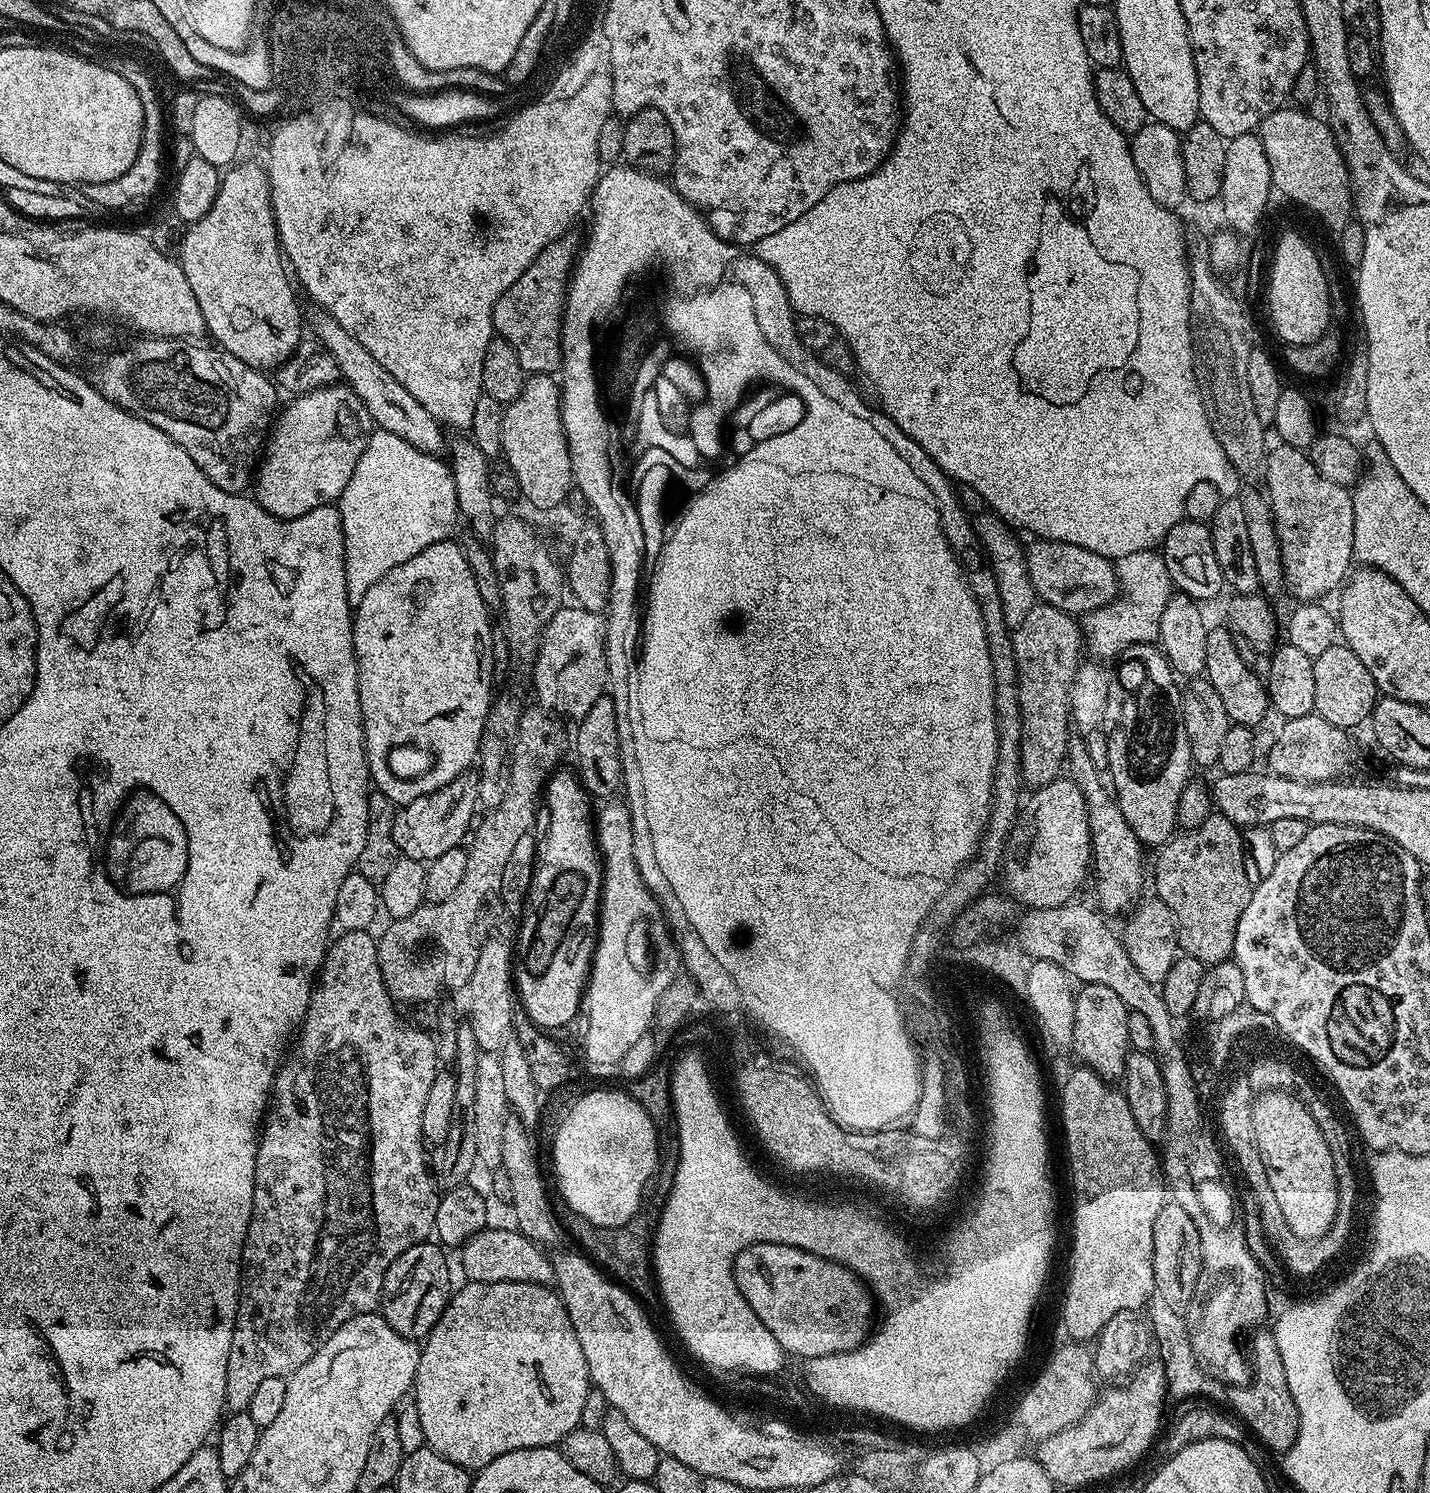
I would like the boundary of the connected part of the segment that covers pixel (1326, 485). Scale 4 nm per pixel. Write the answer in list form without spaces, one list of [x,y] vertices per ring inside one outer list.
[[[1279,446],[1267,453],[1263,483],[1268,483],[1266,499],[1272,510],[1276,541],[1280,544],[1280,564],[1284,568],[1283,587],[1289,588],[1300,602],[1316,602],[1327,592],[1335,593],[1343,585],[1354,564],[1354,506],[1352,493],[1343,484],[1330,482],[1313,466],[1301,449]]]

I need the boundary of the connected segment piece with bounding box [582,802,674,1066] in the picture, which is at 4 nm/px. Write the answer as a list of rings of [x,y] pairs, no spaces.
[[[612,802],[605,803],[605,808],[602,809],[601,812],[599,809],[594,816],[594,831],[596,833],[596,842],[602,861],[602,883],[600,885],[600,911],[598,913],[598,939],[596,942],[596,951],[592,958],[590,975],[586,985],[586,995],[582,1001],[582,1016],[585,1016],[585,1018],[588,1019],[588,1029],[586,1029],[584,1035],[582,1035],[584,1054],[589,1065],[599,1064],[599,1066],[605,1066],[609,1061],[617,1060],[617,1057],[620,1057],[621,1053],[624,1053],[629,1045],[633,1045],[633,1041],[636,1041],[642,1036],[640,1035],[640,1032],[648,1032],[649,1029],[653,1027],[657,1009],[655,1003],[658,1001],[657,993],[661,993],[665,988],[669,975],[673,971],[674,963],[672,947],[669,947],[668,938],[664,934],[663,918],[665,916],[665,911],[661,908],[661,902],[656,899],[656,896],[647,888],[646,883],[643,882],[642,875],[639,874],[638,866],[636,866],[634,862],[630,810],[628,809],[628,805],[624,802],[619,802],[619,804],[610,803]]]

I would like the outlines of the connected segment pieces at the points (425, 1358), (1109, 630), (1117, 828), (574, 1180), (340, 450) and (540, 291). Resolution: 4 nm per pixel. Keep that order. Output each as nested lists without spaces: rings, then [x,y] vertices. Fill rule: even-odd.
[[[468,1282],[465,1285],[465,1288],[457,1287],[453,1291],[447,1306],[444,1307],[444,1313],[440,1315],[438,1322],[430,1330],[430,1334],[423,1341],[420,1350],[420,1361],[418,1362],[416,1382],[414,1385],[414,1402],[418,1406],[418,1418],[422,1422],[422,1434],[424,1435],[425,1445],[431,1448],[432,1451],[442,1454],[442,1458],[446,1458],[450,1462],[454,1462],[458,1466],[469,1470],[485,1468],[487,1464],[494,1462],[494,1458],[502,1458],[502,1454],[510,1454],[514,1450],[522,1450],[523,1448],[551,1448],[559,1445],[560,1441],[566,1438],[566,1434],[570,1434],[570,1430],[580,1427],[582,1405],[586,1403],[586,1394],[590,1390],[586,1354],[582,1354],[582,1345],[578,1343],[578,1334],[574,1334],[574,1326],[570,1322],[568,1311],[564,1309],[564,1301],[560,1299],[559,1295],[551,1287],[542,1284],[531,1284],[530,1282],[494,1282],[493,1284],[473,1284]]]
[[[1156,550],[1126,554],[1118,561],[1118,580],[1126,588],[1126,599],[1116,608],[1082,620],[1083,638],[1093,640],[1097,654],[1117,654],[1118,650],[1131,648],[1133,644],[1159,641],[1159,618],[1174,593],[1164,557]]]
[[[1080,744],[1069,745],[1065,756],[1065,771],[1067,779],[1078,786],[1084,796],[1084,804],[1088,809],[1089,830],[1092,832],[1092,858],[1094,861],[1094,896],[1100,899],[1099,907],[1105,913],[1116,912],[1119,908],[1124,908],[1140,892],[1140,887],[1144,884],[1144,856],[1140,839],[1130,830],[1122,810],[1116,812],[1112,804],[1108,804],[1108,796],[1092,784],[1094,777],[1088,776],[1088,764],[1090,754],[1086,748]],[[1096,788],[1096,792],[1092,792]],[[1108,911],[1108,912],[1107,912]]]
[[[625,1091],[594,1094],[577,1104],[577,1109],[572,1111],[569,1120],[561,1128],[556,1148],[560,1176],[560,1185],[556,1188],[558,1194],[566,1199],[570,1212],[599,1227],[618,1228],[628,1223],[641,1209],[638,1197],[642,1187],[653,1179],[659,1167],[658,1132],[658,1126],[646,1110]]]
[[[347,386],[320,387],[296,397],[293,404],[285,408],[283,405],[282,411],[275,417],[262,459],[254,472],[256,503],[280,520],[293,520],[315,508],[335,505],[342,490],[346,490],[346,482],[350,482],[350,474],[354,474],[354,466],[358,466],[358,458],[368,445],[369,435],[374,428],[366,406]]]
[[[568,238],[555,240],[498,298],[494,306],[492,315],[492,327],[495,335],[501,336],[510,346],[514,346],[514,354],[518,354],[518,362],[522,362],[525,373],[528,374],[552,374],[561,367],[561,350],[560,350],[560,327],[564,324],[564,302],[568,298],[568,286],[574,271],[574,252],[572,256],[572,244]]]

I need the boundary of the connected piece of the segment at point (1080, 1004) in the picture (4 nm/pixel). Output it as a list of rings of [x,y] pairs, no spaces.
[[[1084,984],[1076,992],[1076,1005],[1074,1006],[1074,1030],[1072,1031],[1071,1051],[1076,1051],[1076,1056],[1081,1065],[1090,1068],[1103,1078],[1112,1078],[1110,1076],[1123,1077],[1124,1063],[1130,1051],[1128,1043],[1128,1013],[1129,1010],[1114,994],[1114,990],[1108,984]]]

